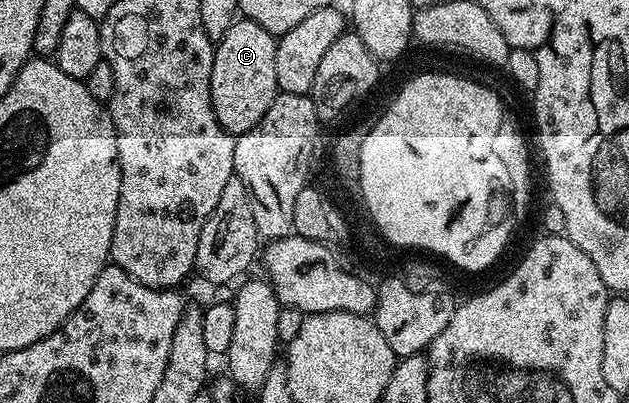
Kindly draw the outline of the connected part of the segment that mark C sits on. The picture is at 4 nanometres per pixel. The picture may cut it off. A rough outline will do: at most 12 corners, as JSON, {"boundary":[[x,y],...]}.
{"boundary":[[240,17],[215,44],[210,97],[241,135],[270,109],[277,36]]}

